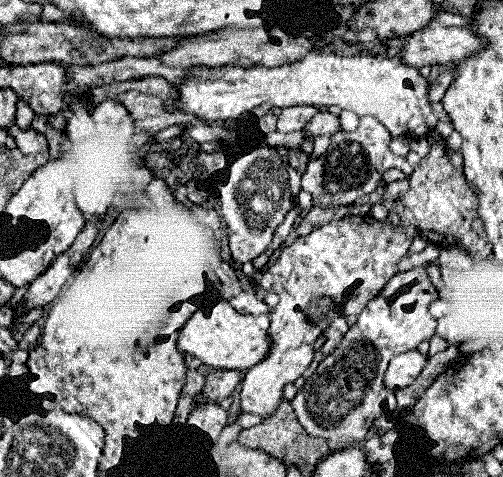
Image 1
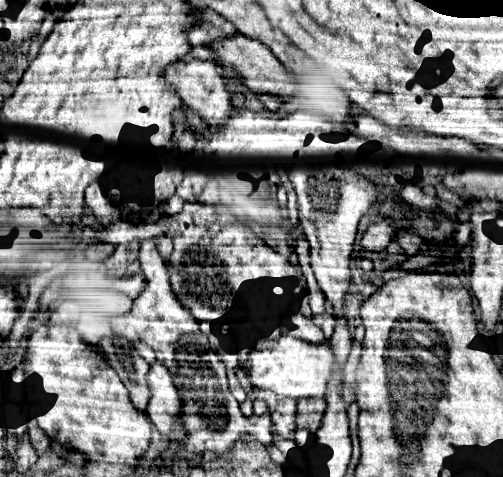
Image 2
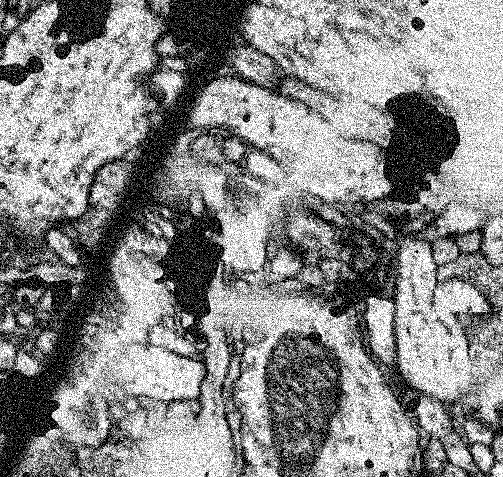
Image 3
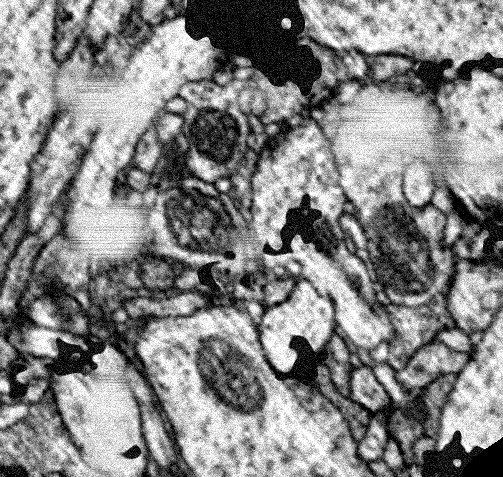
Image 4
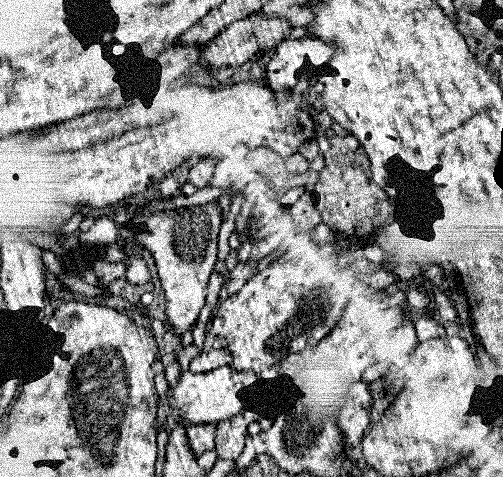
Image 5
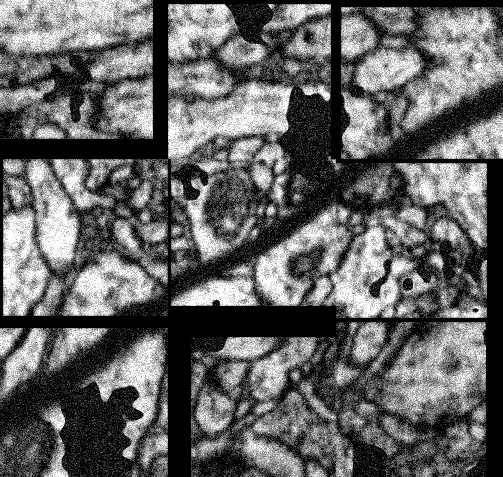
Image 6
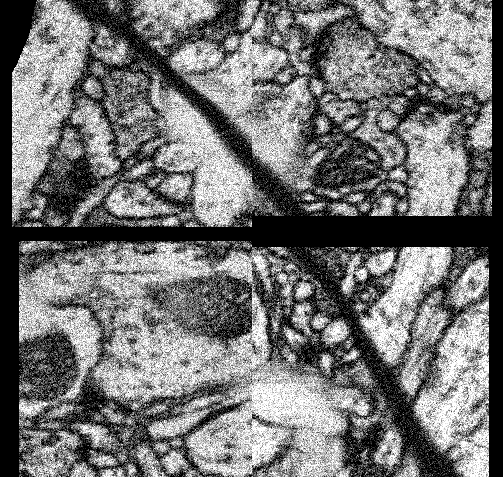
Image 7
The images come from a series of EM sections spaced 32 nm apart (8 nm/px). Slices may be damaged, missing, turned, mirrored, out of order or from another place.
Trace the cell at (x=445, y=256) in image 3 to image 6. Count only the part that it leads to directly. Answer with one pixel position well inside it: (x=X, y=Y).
(x=19, y=191)

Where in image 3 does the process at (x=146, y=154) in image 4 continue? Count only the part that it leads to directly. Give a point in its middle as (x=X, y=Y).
(x=233, y=151)

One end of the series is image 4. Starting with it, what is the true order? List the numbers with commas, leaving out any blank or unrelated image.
4, 1, 6, 7, 5, 2, 3

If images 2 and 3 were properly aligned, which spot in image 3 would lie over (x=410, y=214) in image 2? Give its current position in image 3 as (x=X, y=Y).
(x=325, y=235)

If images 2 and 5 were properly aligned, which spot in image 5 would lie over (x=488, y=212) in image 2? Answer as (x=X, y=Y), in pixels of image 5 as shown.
(x=26, y=243)

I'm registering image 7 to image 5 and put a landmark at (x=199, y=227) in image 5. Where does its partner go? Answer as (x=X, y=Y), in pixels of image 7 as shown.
(x=325, y=260)

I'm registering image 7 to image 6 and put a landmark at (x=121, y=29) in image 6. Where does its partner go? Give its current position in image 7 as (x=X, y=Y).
(x=435, y=390)

